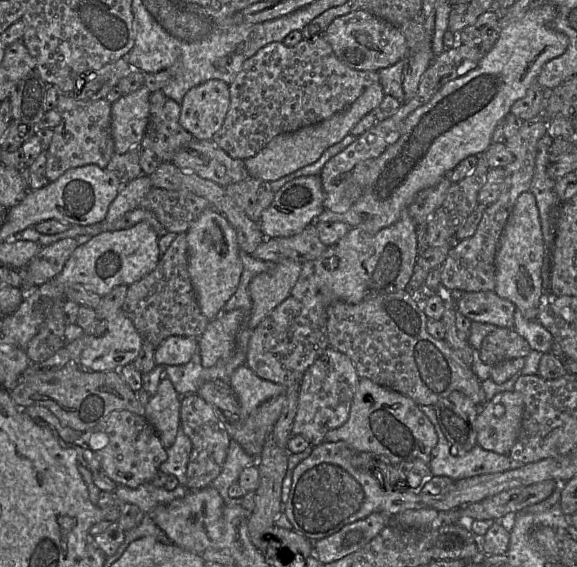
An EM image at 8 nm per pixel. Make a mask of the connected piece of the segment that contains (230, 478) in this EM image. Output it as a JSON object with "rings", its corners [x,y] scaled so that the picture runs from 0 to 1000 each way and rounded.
{"rings":[[[400,776],[385,829],[364,857],[380,868],[390,887],[418,887],[418,880],[402,882],[397,877],[397,859],[412,847],[423,825],[445,820],[445,811],[447,806],[430,802],[409,778]]]}

